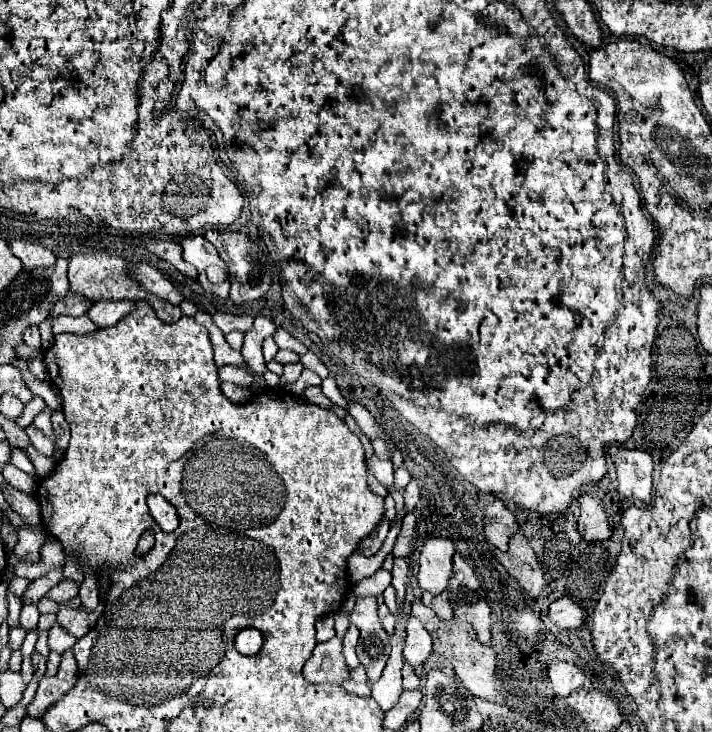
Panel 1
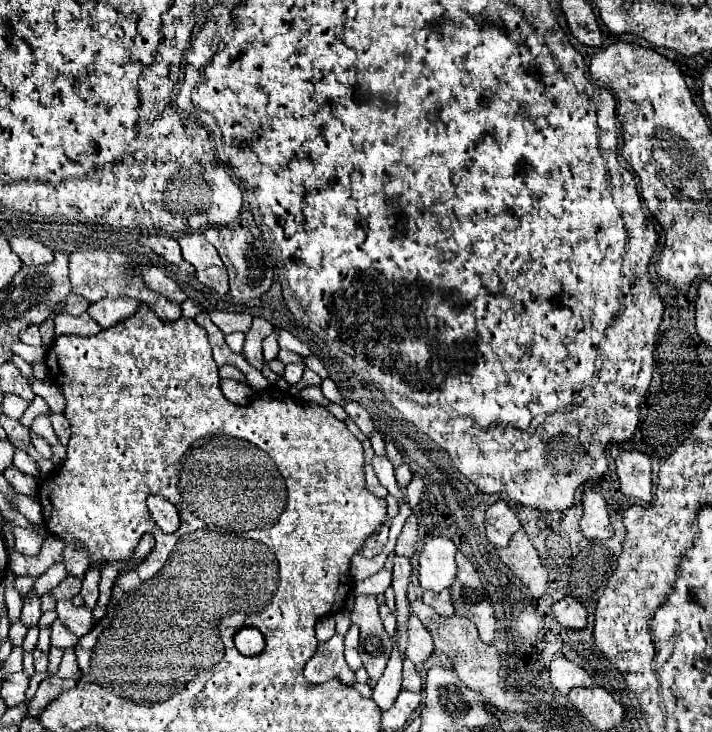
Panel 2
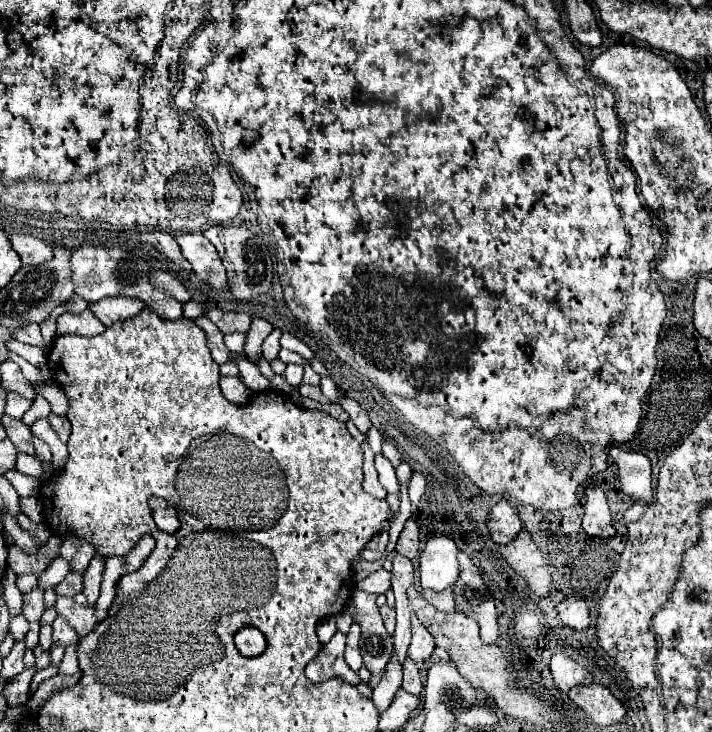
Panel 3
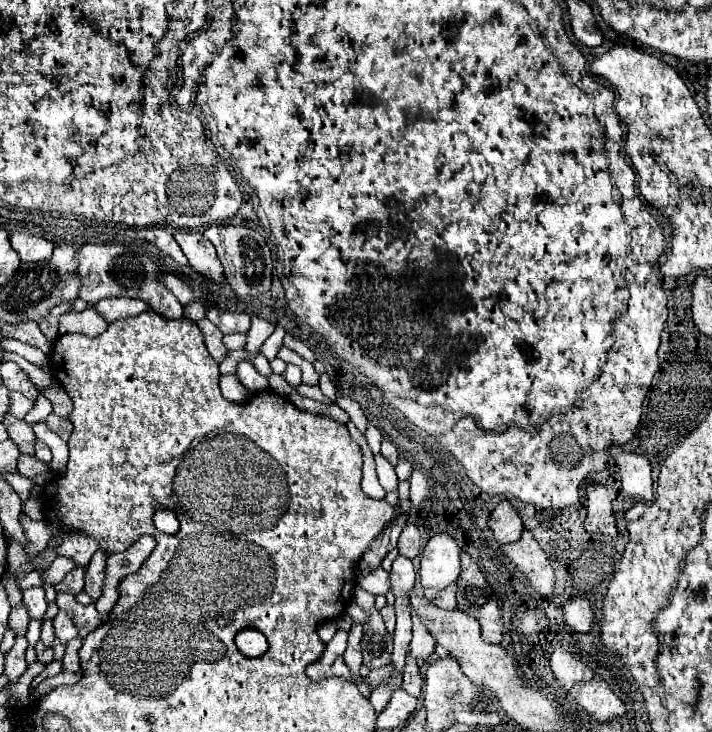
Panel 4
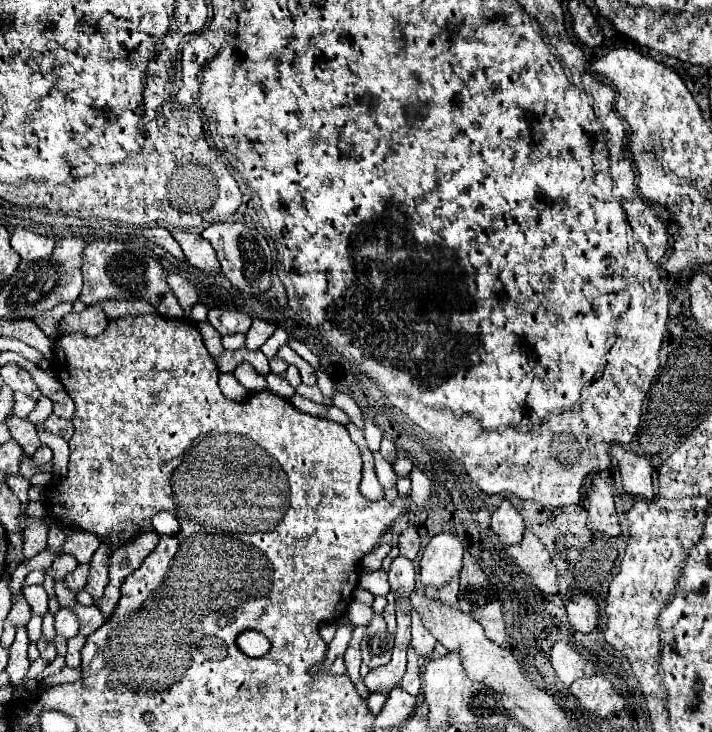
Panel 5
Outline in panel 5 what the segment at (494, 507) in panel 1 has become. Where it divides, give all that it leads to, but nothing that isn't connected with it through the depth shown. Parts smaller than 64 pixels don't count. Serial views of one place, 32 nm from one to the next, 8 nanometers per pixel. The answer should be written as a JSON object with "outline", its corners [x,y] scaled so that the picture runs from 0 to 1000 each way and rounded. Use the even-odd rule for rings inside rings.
{"outline":[[[708,680],[702,686],[702,691],[691,699],[691,710],[688,710],[688,721],[694,724],[694,730],[699,732],[699,738],[713,746],[713,743],[728,743],[733,738],[733,727],[736,727],[736,710],[730,705],[730,699],[719,691],[719,686],[713,680]]]}

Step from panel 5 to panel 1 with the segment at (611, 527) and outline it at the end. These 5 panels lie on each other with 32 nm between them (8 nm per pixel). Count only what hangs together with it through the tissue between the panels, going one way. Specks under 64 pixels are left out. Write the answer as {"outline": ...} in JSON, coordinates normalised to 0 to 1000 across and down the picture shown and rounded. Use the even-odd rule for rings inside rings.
{"outline":[[[815,678],[815,705],[809,710],[812,727],[823,740],[846,740],[860,732],[860,724],[851,710],[851,699],[846,694],[846,686],[840,678]]]}

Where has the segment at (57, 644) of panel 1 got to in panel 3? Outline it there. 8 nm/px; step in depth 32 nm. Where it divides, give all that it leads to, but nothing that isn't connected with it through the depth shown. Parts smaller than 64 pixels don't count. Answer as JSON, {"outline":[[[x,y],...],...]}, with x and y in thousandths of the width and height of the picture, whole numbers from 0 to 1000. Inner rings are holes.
{"outline":[[[79,844],[73,852],[73,874],[81,877],[84,883],[98,883],[104,877],[110,877],[110,866],[93,852],[90,844]]]}

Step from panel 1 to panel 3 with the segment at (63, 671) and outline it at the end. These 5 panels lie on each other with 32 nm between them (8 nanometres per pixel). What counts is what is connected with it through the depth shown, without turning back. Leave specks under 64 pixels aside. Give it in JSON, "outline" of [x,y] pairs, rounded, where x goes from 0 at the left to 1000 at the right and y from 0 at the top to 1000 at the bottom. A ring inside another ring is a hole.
{"outline":[[[107,880],[96,883],[90,891],[90,899],[84,904],[81,913],[84,923],[112,923],[112,913],[110,913],[110,899],[107,899]]]}

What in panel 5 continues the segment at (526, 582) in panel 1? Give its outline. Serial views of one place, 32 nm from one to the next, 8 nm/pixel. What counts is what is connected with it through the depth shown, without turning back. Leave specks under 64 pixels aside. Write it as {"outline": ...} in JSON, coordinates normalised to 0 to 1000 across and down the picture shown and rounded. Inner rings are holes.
{"outline":[[[744,724],[736,727],[730,743],[711,746],[711,754],[742,787],[747,787],[750,798],[758,806],[764,806],[767,811],[781,809],[781,776],[772,765],[770,751],[758,743],[758,738]]]}

